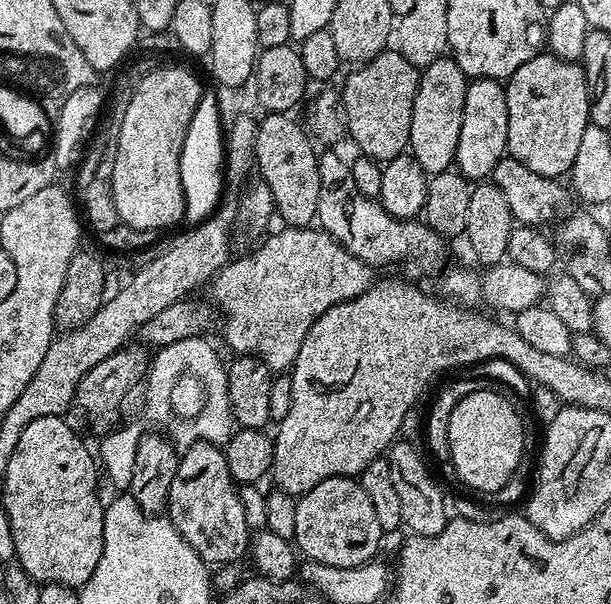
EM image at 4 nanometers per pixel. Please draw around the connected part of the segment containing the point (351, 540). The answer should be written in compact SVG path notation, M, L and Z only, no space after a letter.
M330 476L325 482L317 482L313 490L304 492L297 500L297 530L293 541L307 560L316 560L325 566L352 568L370 564L376 559L379 539L385 533L369 494L360 486L358 479L349 476Z

